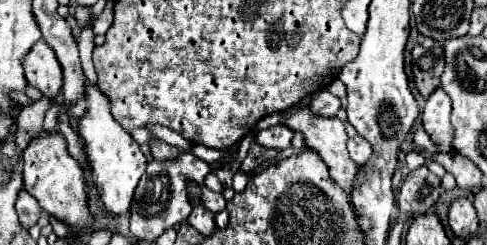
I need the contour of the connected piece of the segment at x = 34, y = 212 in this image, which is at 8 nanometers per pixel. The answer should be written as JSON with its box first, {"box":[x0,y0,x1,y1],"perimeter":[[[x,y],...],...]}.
{"box":[16,190,42,228],"perimeter":[[[20,190],[18,200],[16,200],[16,212],[18,212],[20,224],[24,228],[30,228],[30,226],[37,224],[42,209],[33,196],[30,196],[26,190]]]}

